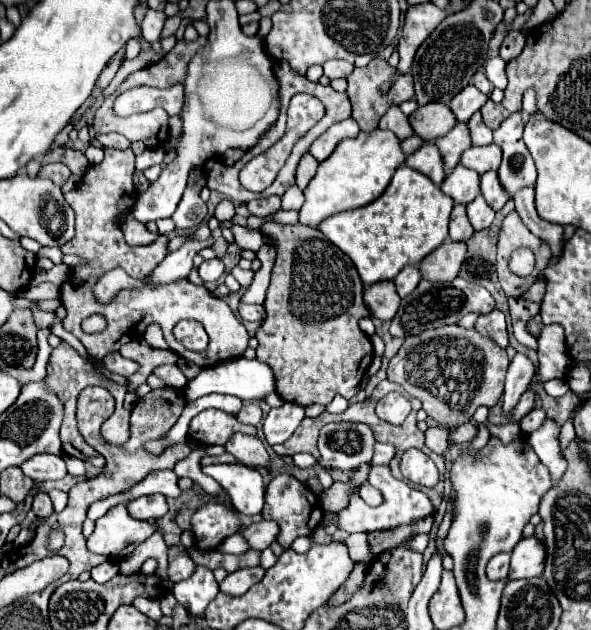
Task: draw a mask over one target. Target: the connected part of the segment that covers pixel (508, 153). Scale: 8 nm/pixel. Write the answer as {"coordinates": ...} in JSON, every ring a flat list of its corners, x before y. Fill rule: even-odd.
{"coordinates":[[521,112,511,114,493,132,493,142,503,150,503,162,497,172,499,172,501,184,511,196,523,186,533,186,537,180,533,158,521,136,523,136]]}

